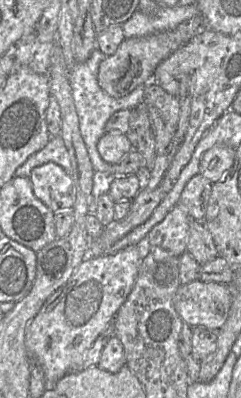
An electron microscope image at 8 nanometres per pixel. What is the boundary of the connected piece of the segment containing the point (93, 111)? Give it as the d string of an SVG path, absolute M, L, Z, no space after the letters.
M94 49L90 57L83 63L76 63L70 71L70 85L72 88L72 97L79 121L79 129L82 139L85 143L90 161L96 174L102 180L103 186L113 177L112 165L105 162L97 149L97 143L100 137L106 132L105 125L108 119L117 111L130 109L134 110L143 102L145 86L138 86L128 95L121 98L113 98L104 92L98 85L97 74L100 63L106 56L98 49Z

